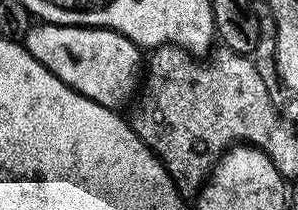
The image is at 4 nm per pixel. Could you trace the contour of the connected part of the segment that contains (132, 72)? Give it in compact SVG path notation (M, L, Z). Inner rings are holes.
M34 23L30 26L24 44L41 65L56 75L56 79L80 95L100 103L100 107L125 110L139 88L140 70L144 65L143 50L111 29L96 29L89 25Z

